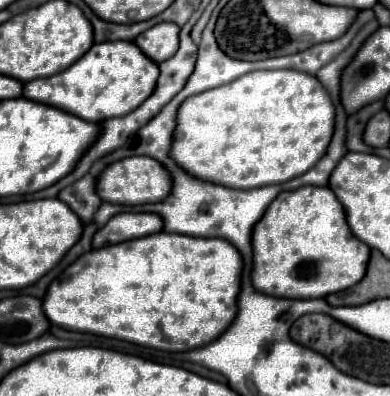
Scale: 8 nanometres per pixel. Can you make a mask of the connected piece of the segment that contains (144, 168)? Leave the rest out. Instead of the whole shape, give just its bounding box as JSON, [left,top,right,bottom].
[97,157,171,205]

